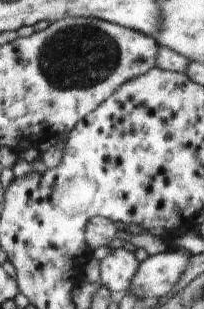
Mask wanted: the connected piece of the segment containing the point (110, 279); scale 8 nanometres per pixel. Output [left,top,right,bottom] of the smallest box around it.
[100,248,140,292]

